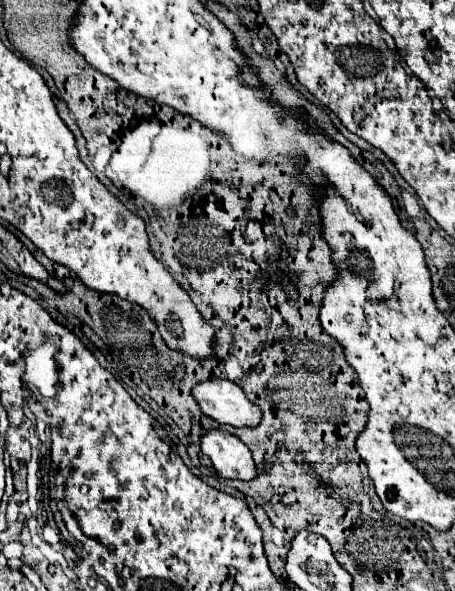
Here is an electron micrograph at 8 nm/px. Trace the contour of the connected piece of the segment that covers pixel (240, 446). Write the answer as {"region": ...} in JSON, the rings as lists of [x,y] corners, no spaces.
{"region":[[[209,429],[201,435],[201,453],[211,459],[219,477],[249,481],[257,475],[249,447],[225,429]]]}

